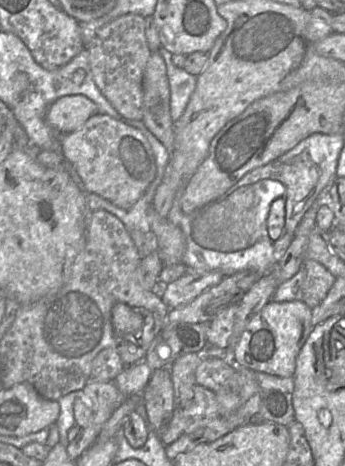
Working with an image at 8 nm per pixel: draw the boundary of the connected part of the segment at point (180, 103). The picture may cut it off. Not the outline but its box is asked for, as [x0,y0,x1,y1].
[158,47,197,123]

